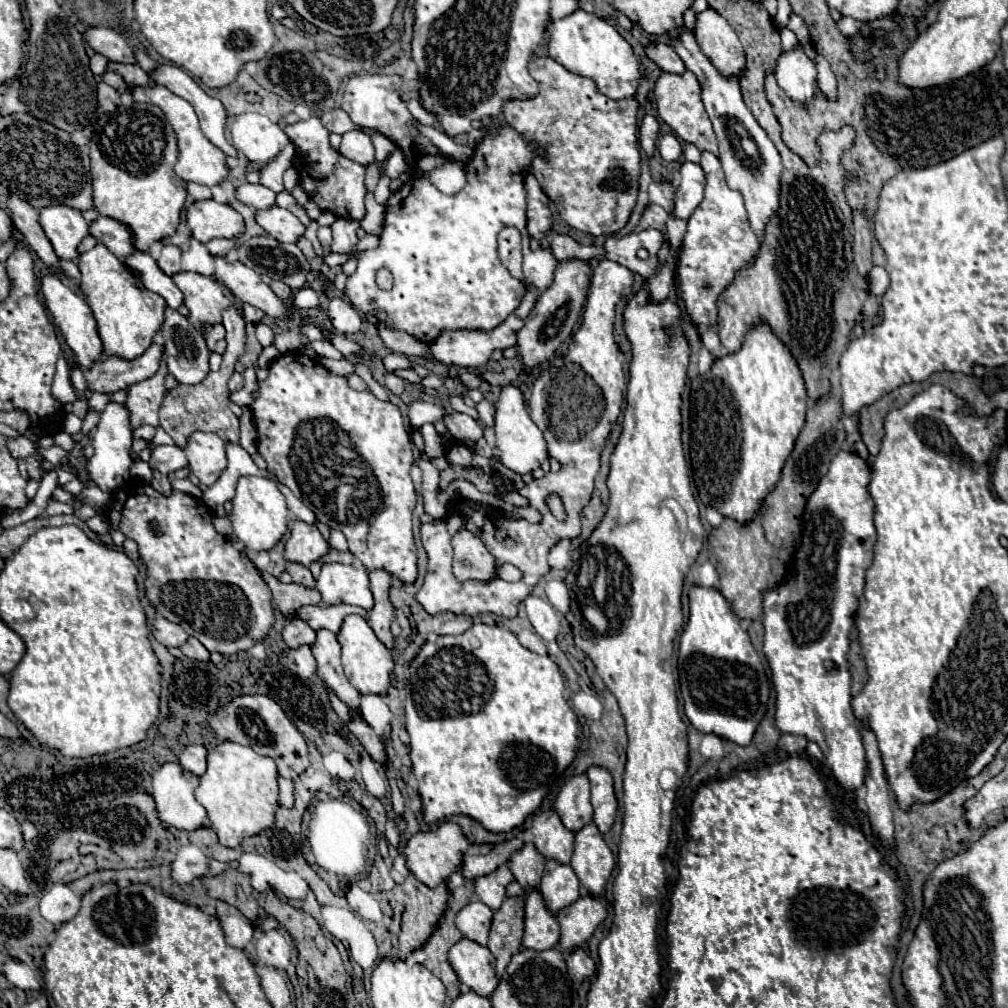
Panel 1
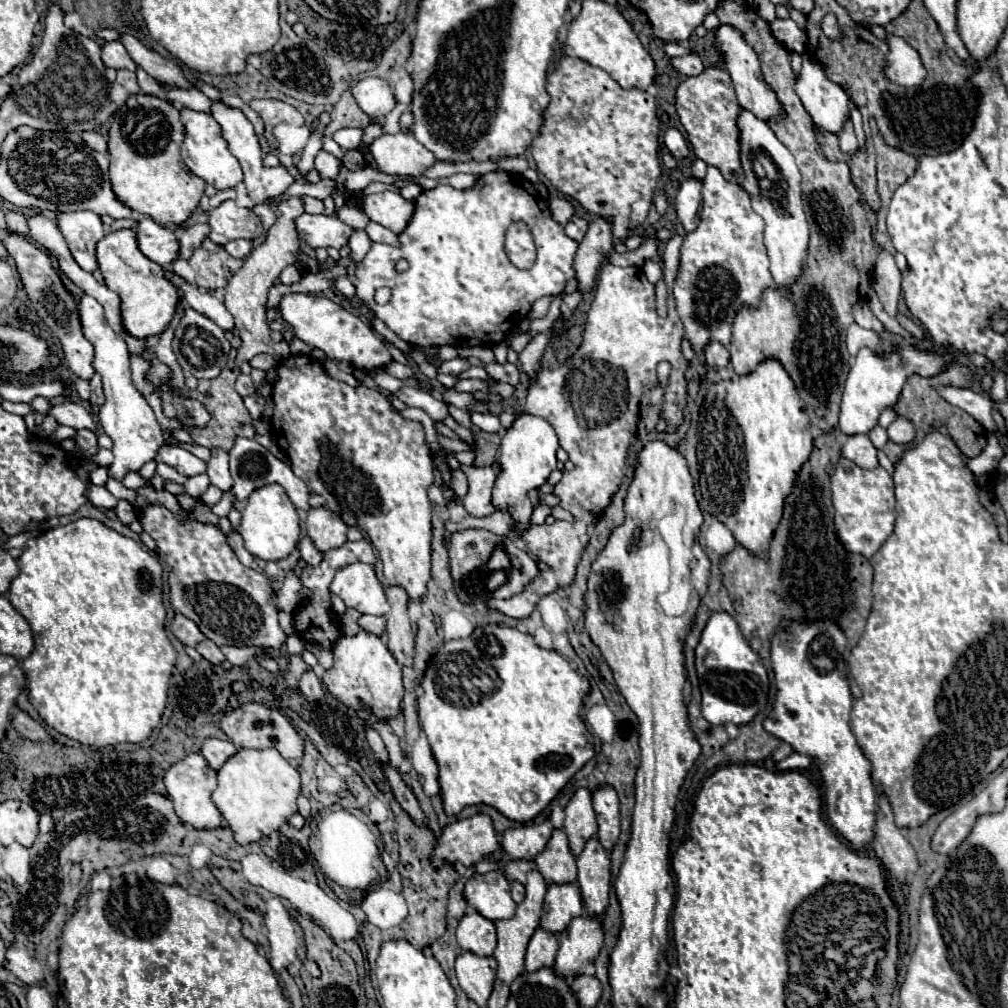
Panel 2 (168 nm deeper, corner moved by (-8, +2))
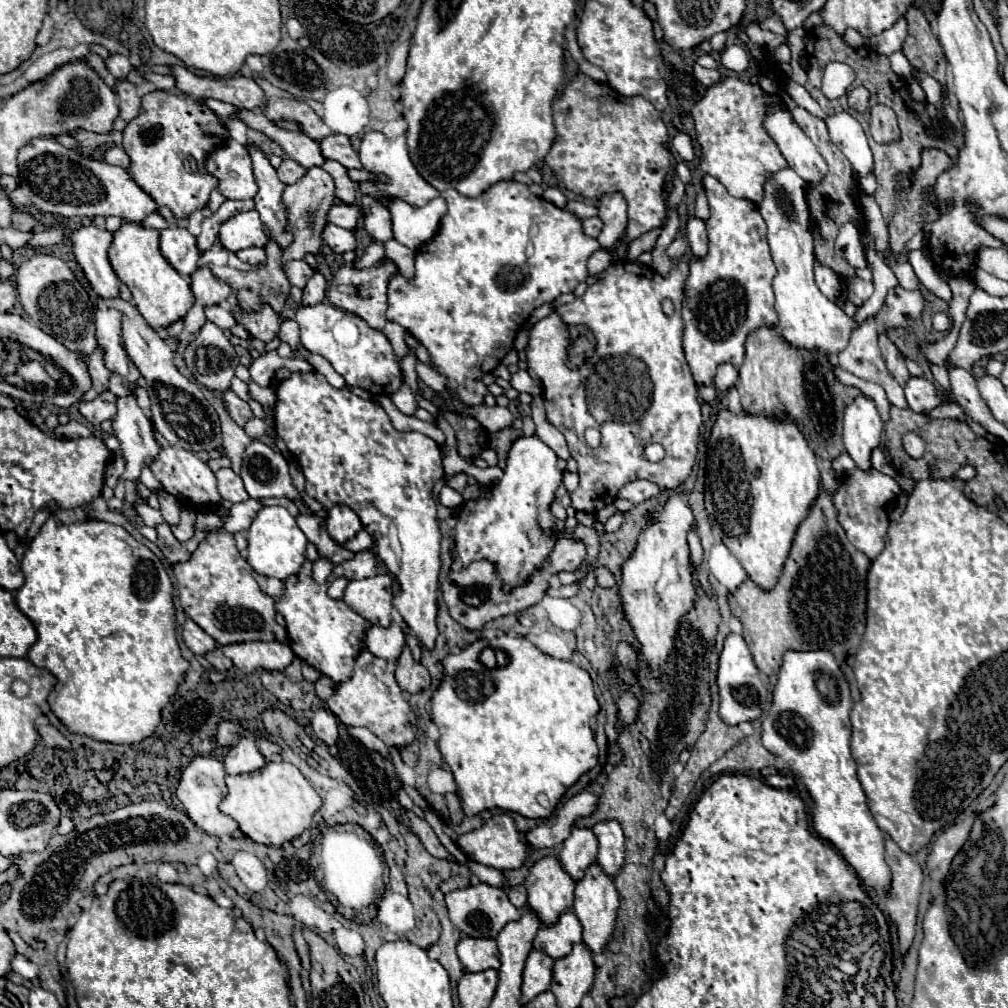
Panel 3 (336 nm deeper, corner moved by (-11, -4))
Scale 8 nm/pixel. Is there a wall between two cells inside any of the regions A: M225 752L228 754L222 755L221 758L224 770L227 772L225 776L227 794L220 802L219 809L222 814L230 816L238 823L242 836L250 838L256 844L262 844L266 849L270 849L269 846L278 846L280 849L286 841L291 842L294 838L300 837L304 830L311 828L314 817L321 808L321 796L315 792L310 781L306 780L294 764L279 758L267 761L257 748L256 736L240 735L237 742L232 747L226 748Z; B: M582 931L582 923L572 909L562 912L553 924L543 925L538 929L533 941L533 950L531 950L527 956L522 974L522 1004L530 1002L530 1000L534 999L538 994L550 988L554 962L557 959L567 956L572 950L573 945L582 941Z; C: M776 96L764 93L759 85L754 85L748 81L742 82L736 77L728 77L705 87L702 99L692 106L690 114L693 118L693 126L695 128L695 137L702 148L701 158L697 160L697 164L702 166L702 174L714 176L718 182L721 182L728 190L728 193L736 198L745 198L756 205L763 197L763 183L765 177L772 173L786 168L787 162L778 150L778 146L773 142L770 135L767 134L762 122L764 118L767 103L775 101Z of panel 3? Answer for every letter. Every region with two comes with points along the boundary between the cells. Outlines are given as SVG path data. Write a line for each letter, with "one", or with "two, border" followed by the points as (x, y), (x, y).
A: two, border (267, 761), (256, 770), (227, 775)
B: two, border (533, 949), (544, 951), (554, 961)
C: one

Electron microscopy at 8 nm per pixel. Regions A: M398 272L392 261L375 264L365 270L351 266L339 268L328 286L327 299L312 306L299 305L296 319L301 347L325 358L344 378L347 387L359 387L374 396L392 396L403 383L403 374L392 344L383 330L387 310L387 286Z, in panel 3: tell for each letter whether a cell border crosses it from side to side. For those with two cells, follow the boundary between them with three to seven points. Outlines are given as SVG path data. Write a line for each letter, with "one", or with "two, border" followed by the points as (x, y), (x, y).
A: two, border (326, 301), (328, 300), (341, 309), (359, 315), (372, 328), (382, 332)

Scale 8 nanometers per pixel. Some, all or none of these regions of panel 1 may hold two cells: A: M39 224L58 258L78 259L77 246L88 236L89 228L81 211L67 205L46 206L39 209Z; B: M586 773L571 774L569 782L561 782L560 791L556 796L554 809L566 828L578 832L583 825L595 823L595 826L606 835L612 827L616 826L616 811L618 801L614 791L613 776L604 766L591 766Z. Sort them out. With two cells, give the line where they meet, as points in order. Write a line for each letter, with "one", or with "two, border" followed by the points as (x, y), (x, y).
A: one
B: two, border (586, 773), (589, 780), (590, 803), (593, 809), (592, 822)

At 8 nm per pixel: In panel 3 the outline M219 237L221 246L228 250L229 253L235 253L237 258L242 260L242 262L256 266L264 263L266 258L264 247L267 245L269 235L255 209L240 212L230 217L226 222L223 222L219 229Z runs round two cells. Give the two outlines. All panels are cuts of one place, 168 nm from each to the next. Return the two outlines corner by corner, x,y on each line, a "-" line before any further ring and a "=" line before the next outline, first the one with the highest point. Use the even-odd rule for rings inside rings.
253,209
240,212
223,222
219,237
221,246
229,253
235,253
246,248
265,247
269,235
258,212
=
253,247
238,250
235,252
237,258
242,260
242,262
247,262
248,264
259,266
264,263
266,258
264,247

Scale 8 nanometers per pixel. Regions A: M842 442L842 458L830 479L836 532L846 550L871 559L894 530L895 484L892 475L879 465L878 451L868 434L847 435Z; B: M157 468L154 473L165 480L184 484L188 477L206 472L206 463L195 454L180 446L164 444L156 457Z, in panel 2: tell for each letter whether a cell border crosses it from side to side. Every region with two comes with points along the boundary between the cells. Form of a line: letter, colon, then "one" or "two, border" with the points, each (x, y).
A: two, border (842, 457), (850, 459), (866, 469), (879, 466)
B: two, border (157, 463), (166, 463), (187, 477)

